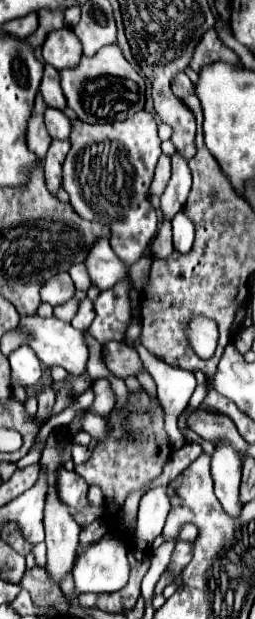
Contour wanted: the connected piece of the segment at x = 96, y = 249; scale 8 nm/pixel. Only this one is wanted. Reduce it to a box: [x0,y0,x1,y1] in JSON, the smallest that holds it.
[85,237,127,291]

